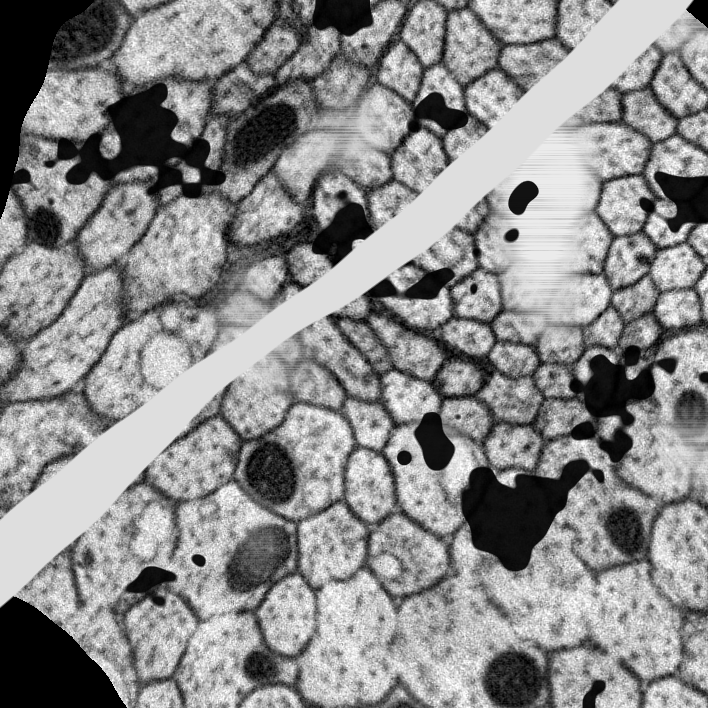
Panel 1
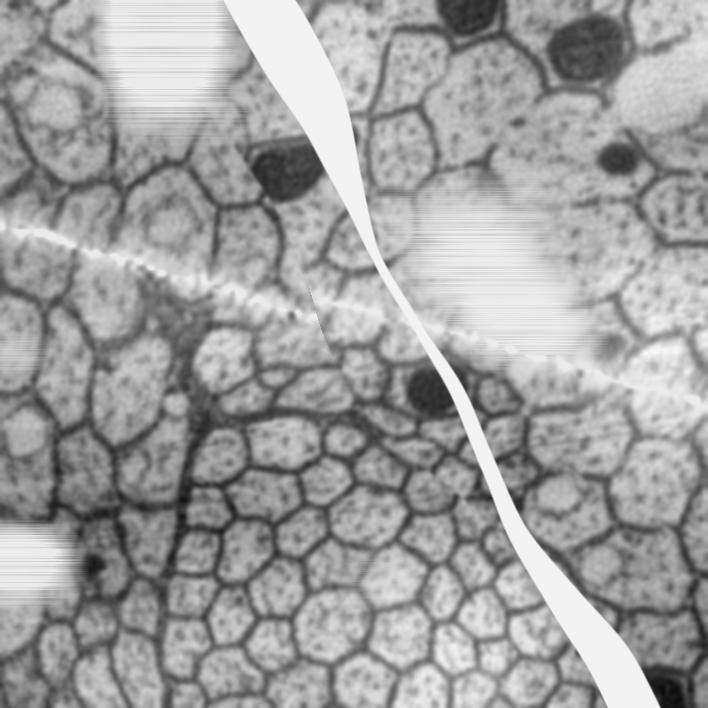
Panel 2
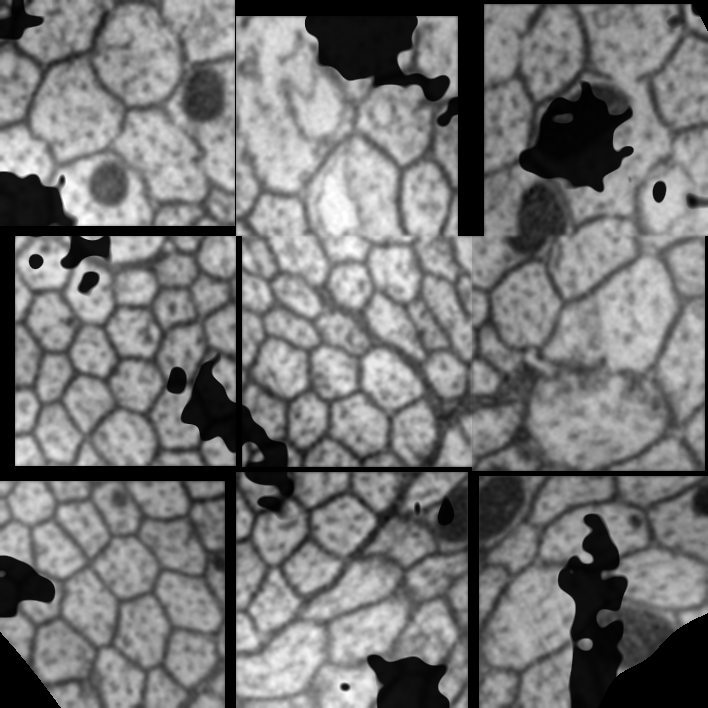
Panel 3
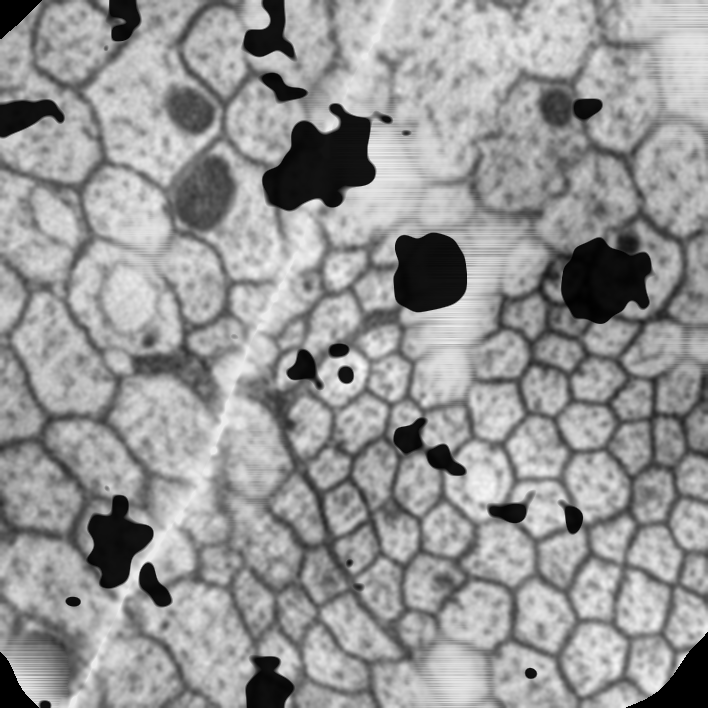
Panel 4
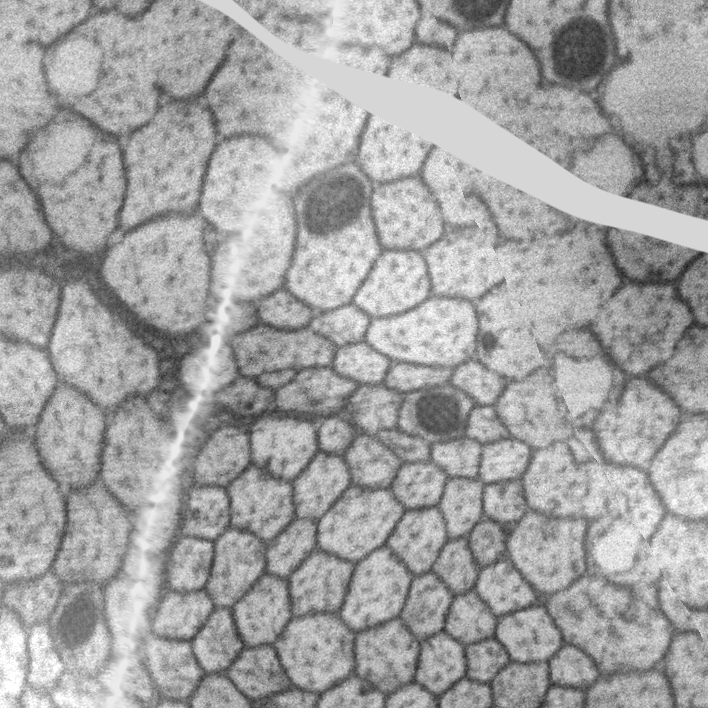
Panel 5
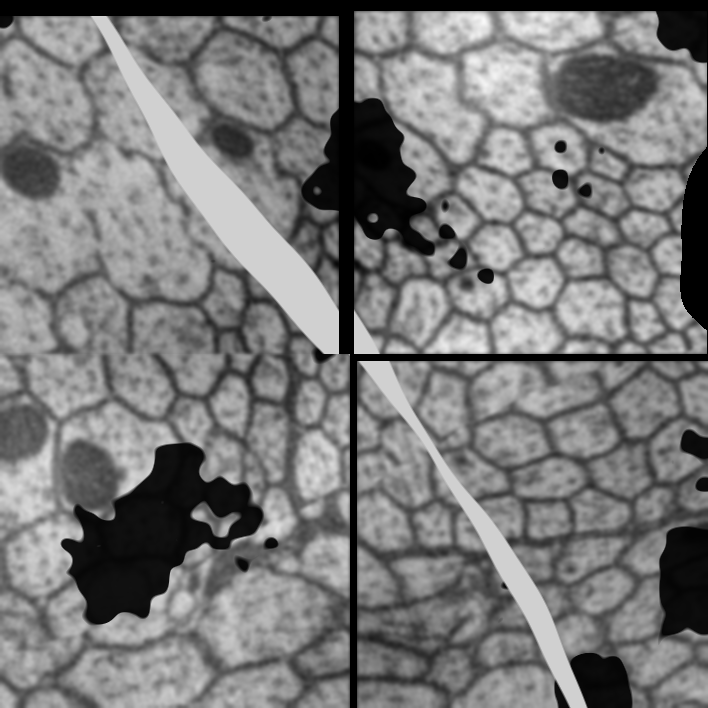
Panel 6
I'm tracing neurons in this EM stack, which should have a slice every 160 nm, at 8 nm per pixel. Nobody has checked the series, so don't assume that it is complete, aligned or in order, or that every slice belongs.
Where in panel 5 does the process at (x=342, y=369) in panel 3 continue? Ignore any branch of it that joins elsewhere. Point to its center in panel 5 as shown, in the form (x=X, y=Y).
(x=324, y=482)

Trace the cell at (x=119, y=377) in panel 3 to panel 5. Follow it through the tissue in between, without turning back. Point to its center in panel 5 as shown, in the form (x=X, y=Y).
(x=444, y=661)

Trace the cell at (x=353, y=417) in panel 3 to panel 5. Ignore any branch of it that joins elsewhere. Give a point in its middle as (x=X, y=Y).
(x=259, y=503)

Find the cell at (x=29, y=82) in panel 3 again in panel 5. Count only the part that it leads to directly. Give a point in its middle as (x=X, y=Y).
(x=678, y=566)

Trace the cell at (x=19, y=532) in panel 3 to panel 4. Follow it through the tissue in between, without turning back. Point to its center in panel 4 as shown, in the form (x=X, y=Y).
(x=691, y=624)

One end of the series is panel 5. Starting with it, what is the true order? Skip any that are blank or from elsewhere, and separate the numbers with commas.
5, 2, 4, 6, 1, 3

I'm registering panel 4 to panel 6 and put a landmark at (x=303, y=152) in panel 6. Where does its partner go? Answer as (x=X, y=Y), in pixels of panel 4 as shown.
(x=595, y=176)

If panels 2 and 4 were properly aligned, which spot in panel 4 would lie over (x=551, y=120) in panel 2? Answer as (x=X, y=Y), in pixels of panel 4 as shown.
(x=356, y=1)

